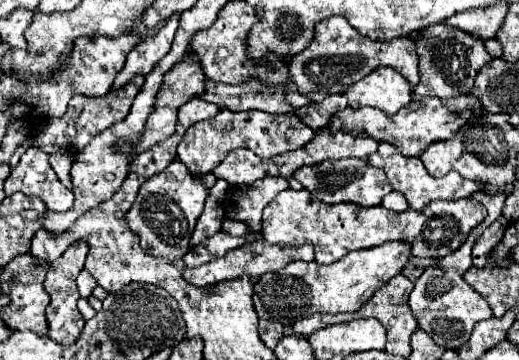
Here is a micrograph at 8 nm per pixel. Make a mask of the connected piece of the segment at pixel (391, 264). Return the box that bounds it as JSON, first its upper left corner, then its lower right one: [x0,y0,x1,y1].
[254,242,410,326]

